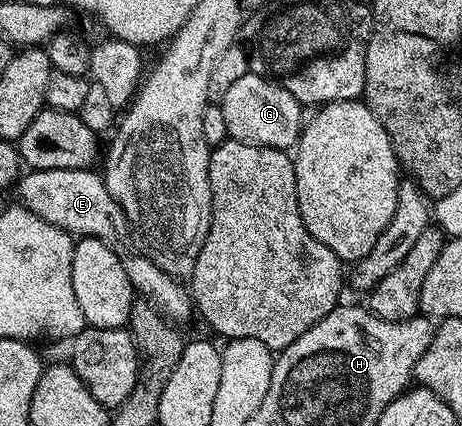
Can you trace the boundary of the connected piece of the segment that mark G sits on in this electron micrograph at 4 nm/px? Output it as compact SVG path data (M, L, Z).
M251 73L240 77L240 81L235 81L228 93L224 93L220 106L224 113L224 125L228 125L229 138L248 145L286 151L297 144L304 126L303 104L292 97L292 93L288 93L281 83L265 79L262 75Z

